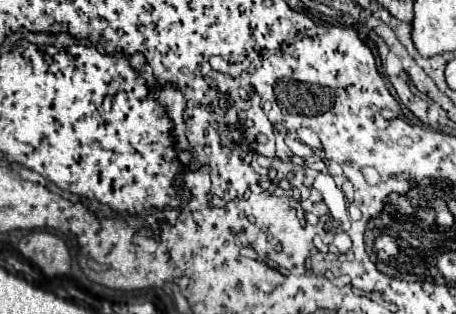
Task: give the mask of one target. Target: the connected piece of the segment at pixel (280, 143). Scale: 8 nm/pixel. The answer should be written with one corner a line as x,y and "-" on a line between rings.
276,133
276,153
281,160
290,159
293,162
299,162
300,165
305,165
304,159
295,156
284,142
284,134

